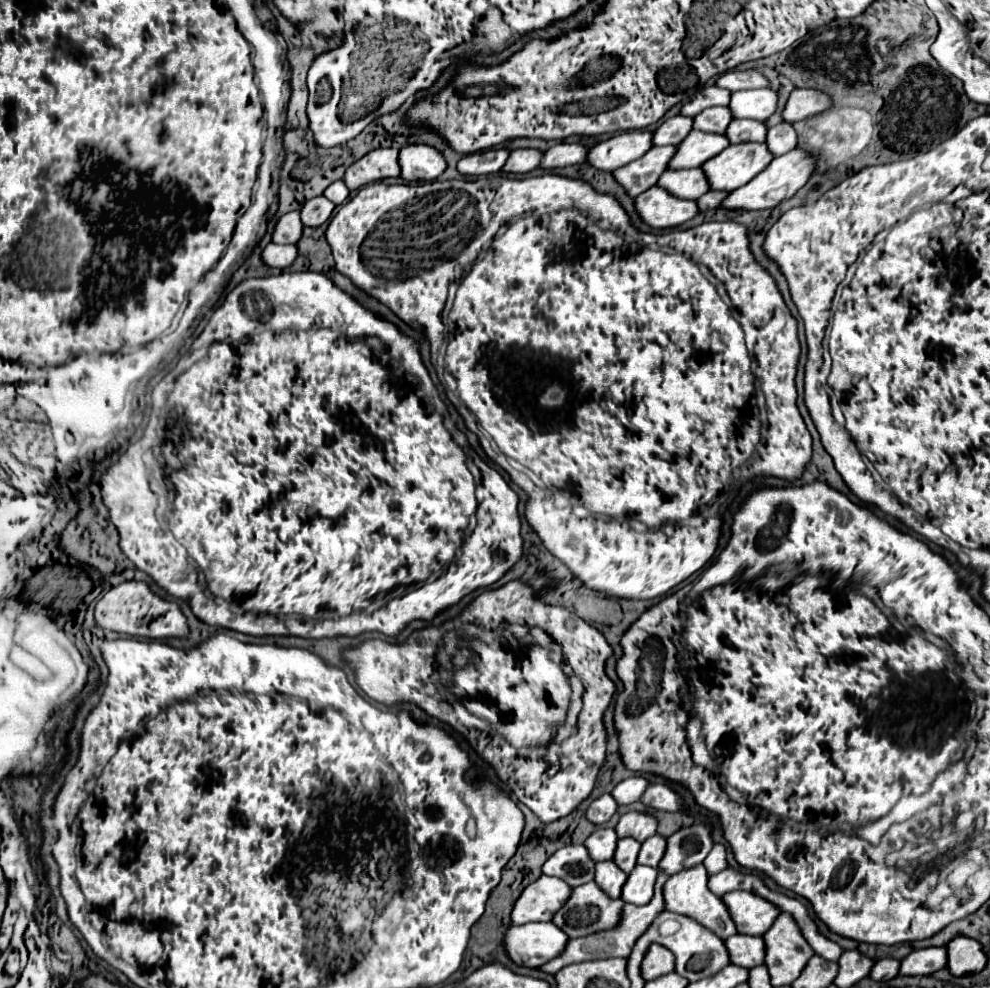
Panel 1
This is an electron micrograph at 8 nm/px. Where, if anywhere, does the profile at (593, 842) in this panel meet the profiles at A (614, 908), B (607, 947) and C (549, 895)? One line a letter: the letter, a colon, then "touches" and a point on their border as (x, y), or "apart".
A: apart
B: apart
C: apart

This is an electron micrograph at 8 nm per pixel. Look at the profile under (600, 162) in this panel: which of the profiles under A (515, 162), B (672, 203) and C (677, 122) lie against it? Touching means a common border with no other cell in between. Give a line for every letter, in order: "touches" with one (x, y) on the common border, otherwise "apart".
A: apart
B: apart
C: touches (651, 139)

